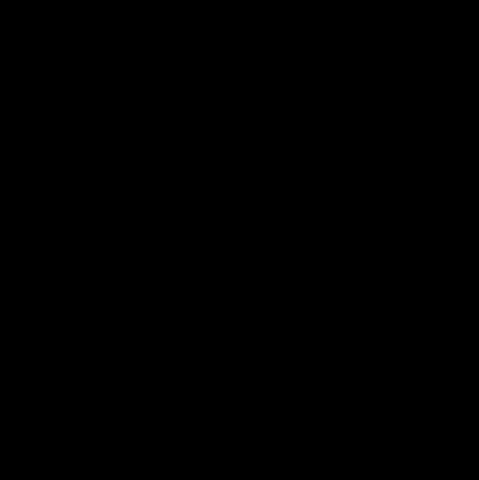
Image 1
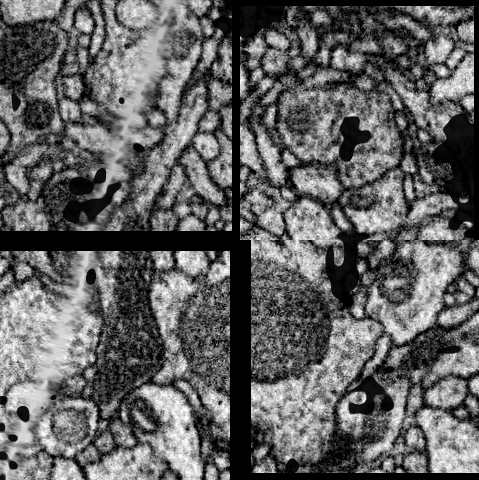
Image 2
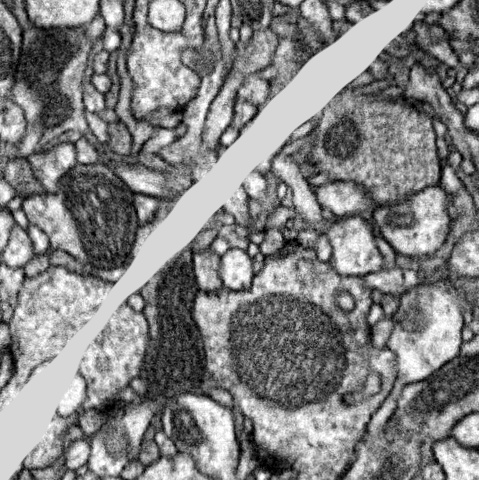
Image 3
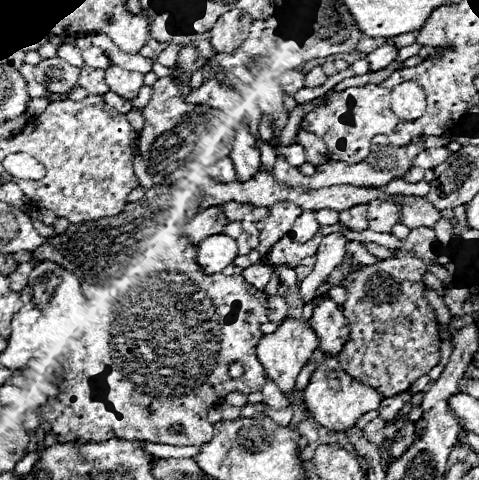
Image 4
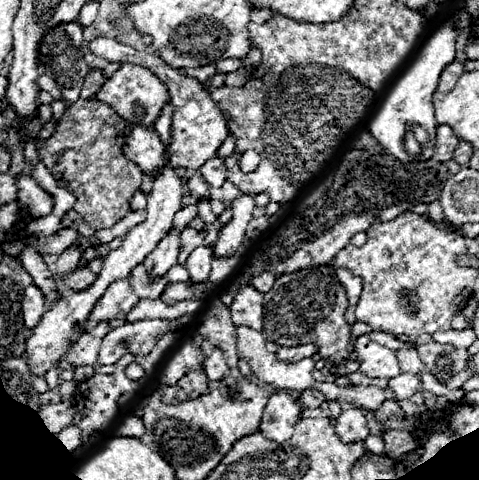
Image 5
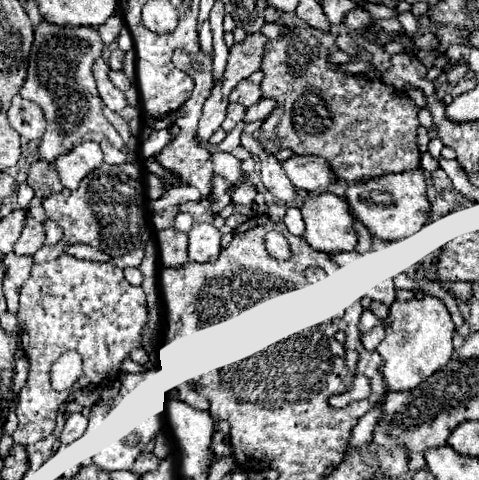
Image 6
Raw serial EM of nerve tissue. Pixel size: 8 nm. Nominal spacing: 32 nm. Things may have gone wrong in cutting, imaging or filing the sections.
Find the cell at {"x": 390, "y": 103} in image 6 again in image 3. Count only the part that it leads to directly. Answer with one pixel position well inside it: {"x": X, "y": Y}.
{"x": 388, "y": 146}

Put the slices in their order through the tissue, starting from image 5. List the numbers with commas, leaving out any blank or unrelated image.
5, 2, 4, 3, 6

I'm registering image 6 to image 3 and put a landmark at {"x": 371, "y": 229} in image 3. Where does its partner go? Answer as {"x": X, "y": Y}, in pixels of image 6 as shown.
{"x": 345, "y": 206}

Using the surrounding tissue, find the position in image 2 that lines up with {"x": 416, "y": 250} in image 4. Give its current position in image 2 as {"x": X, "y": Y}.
{"x": 280, "y": 70}

